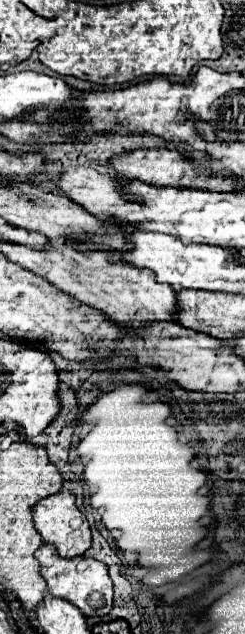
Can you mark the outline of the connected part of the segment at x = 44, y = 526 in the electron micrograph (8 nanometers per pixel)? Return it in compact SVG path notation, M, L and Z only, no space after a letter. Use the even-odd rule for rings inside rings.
M62 489L60 493L42 499L34 507L34 527L36 527L36 531L42 535L44 543L56 545L60 557L78 557L78 555L84 555L84 551L92 543L92 535L90 535L88 521L78 511L78 507L74 505L74 501L76 501L76 497L70 491Z

